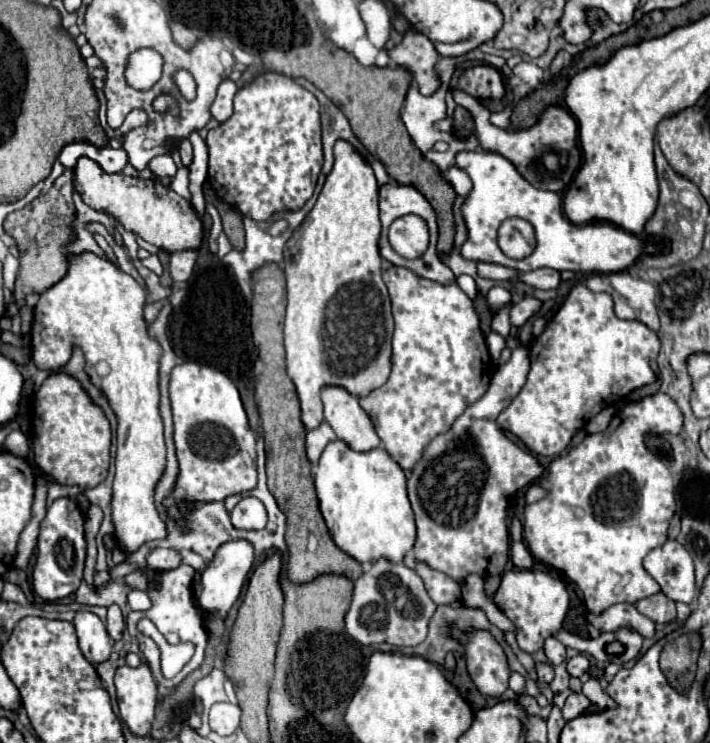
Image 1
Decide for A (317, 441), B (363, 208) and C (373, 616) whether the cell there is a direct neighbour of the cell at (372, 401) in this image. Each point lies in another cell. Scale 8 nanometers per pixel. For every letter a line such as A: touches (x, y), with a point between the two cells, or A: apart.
A: apart
B: touches (388, 374)
C: apart

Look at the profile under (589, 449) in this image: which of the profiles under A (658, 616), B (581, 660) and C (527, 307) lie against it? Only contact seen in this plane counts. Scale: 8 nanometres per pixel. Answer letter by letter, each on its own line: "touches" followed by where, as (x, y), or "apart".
A: touches (647, 595)
B: apart
C: apart

